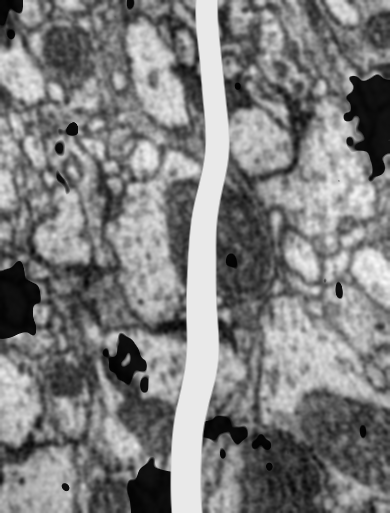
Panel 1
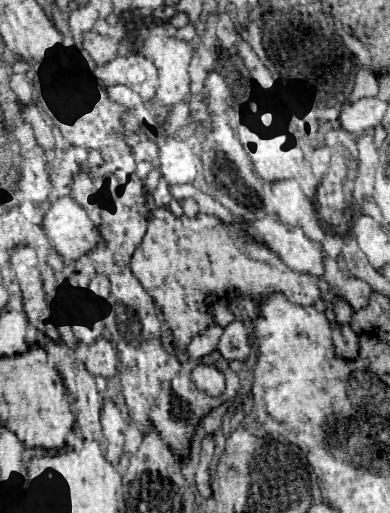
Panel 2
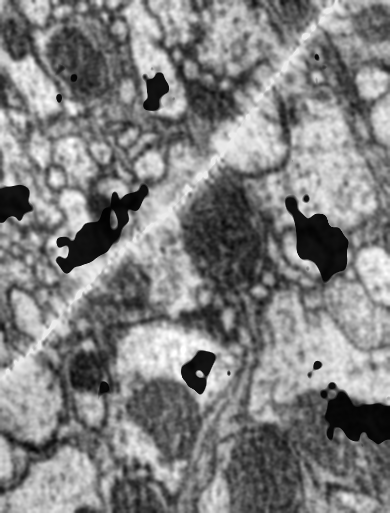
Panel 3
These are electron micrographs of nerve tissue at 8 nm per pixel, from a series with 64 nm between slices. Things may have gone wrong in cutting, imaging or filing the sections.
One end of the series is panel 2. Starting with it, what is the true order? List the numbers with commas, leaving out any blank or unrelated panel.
2, 1, 3

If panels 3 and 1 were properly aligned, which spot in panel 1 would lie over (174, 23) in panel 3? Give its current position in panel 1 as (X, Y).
(168, 17)

